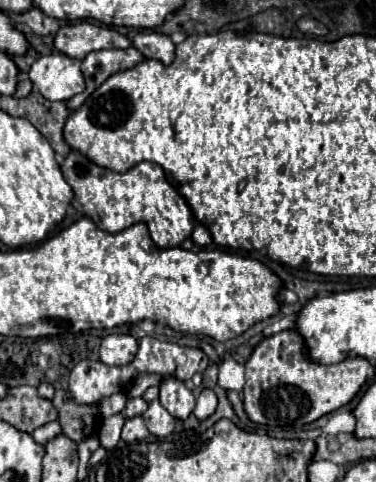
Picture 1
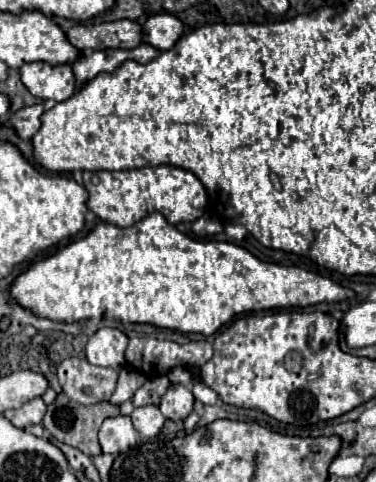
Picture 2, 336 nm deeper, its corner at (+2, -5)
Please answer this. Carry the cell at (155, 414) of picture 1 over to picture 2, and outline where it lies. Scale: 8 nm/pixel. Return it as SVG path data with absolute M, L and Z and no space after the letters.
M157 406L135 408L131 414L131 420L133 420L133 426L137 428L137 432L145 438L157 436L165 424L165 418Z

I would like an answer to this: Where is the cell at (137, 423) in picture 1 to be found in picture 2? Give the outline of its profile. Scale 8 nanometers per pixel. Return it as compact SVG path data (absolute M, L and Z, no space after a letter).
M115 416L107 418L99 430L99 444L105 454L115 454L131 448L139 440L137 430L129 416Z

